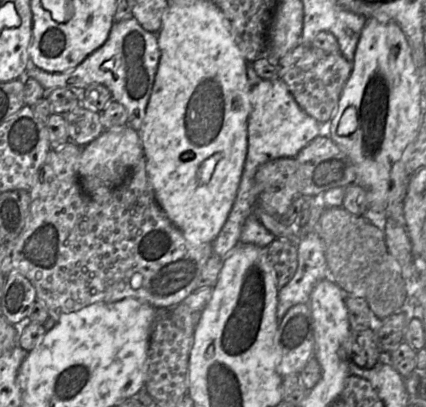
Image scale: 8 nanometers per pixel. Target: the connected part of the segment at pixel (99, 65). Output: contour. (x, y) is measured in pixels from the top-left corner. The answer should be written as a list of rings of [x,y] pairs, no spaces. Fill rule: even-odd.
[[[133,17],[120,22],[114,22],[105,43],[91,53],[83,62],[74,69],[52,73],[44,71],[33,65],[29,65],[25,77],[37,80],[47,91],[55,88],[67,88],[80,93],[93,83],[102,84],[110,91],[112,100],[121,104],[127,112],[127,124],[135,131],[139,131],[146,114],[147,104],[151,96],[155,75],[160,59],[157,34],[146,31]]]

